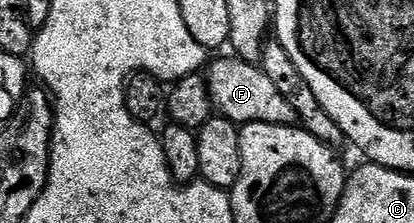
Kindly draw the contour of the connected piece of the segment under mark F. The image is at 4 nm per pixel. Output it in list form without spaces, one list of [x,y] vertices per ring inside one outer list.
[[[236,55],[228,56],[219,58],[214,65],[212,62],[207,69],[216,112],[238,127],[249,125],[252,121],[272,125],[293,125],[297,116],[291,103],[287,103],[287,98],[278,91],[275,83],[267,79],[260,64],[245,61]]]

